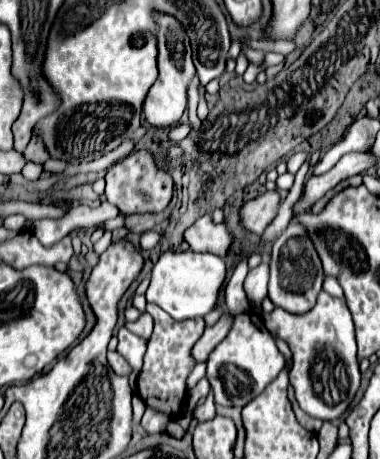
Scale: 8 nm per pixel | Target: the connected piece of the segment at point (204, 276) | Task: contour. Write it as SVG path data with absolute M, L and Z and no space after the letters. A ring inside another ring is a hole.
M164 252L152 268L146 300L164 308L174 320L204 318L216 308L220 290L226 280L226 262L220 256L186 252Z

